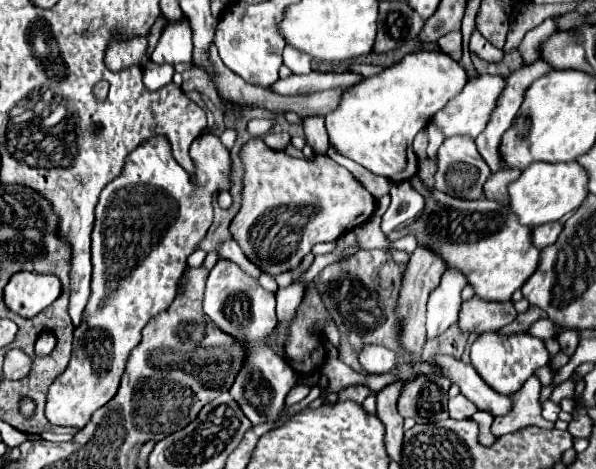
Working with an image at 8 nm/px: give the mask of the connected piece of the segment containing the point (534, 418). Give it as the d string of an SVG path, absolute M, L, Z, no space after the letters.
M532 375L524 387L512 395L512 411L504 417L496 417L492 423L492 435L502 437L514 433L526 425L538 425L540 428L553 429L554 423L544 421L540 415L540 389L542 383Z

